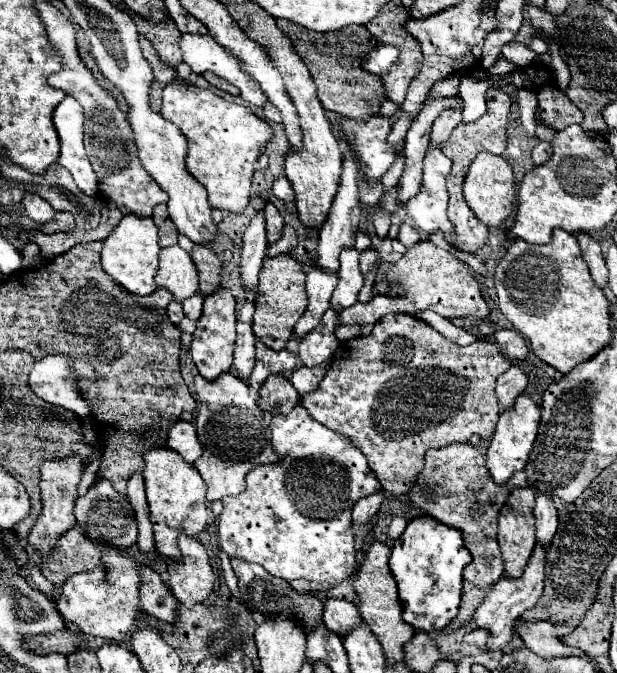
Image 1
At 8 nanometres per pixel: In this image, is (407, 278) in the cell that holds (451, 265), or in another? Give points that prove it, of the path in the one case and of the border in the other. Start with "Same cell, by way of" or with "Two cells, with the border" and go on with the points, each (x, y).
Same cell, by way of (419, 275)

